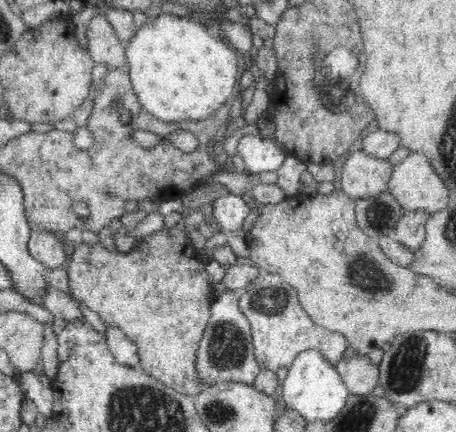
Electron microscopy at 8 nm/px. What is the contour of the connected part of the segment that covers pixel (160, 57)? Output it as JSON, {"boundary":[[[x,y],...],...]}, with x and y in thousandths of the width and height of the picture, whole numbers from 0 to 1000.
{"boundary":[[[331,37],[296,83],[272,102],[274,162],[300,218],[307,243],[333,269],[357,280],[432,280],[456,275],[515,218],[524,183],[524,127],[500,100],[471,86],[456,63],[414,37]]]}

